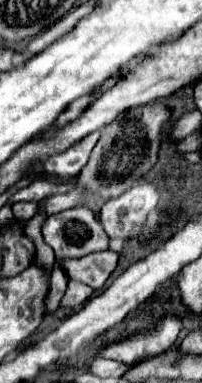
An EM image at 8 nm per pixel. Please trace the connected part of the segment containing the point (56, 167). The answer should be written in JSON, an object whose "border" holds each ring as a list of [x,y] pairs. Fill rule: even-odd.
{"border":[[[93,132],[93,134],[85,136],[79,144],[73,144],[67,152],[45,160],[47,174],[55,174],[59,178],[71,178],[77,172],[81,172],[81,168],[89,160],[89,154],[91,154],[93,146],[97,144],[97,140],[99,140],[99,132]]]}

